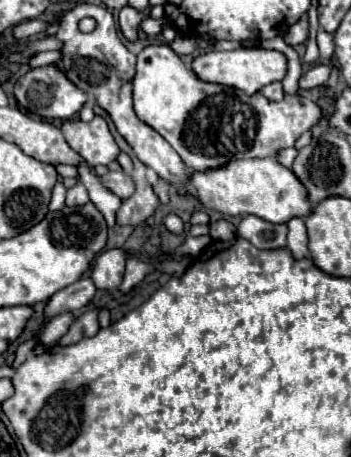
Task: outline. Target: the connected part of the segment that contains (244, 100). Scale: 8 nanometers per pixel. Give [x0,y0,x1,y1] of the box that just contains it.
[131,45,321,171]

